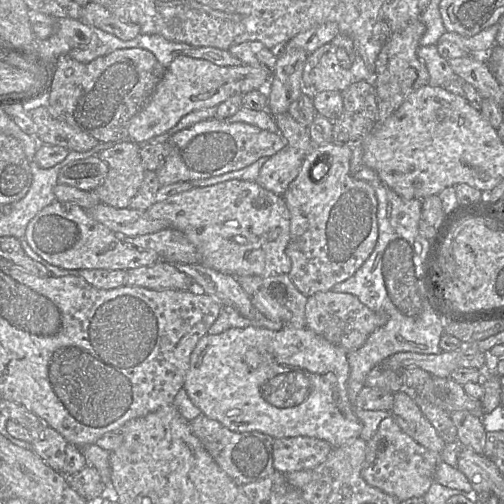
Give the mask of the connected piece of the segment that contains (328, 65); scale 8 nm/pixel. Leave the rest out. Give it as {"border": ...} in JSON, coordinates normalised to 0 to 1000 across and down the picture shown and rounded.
{"border":[[[665,93],[647,103],[619,143],[621,183],[681,181],[700,165],[692,137],[681,135],[669,117]]]}

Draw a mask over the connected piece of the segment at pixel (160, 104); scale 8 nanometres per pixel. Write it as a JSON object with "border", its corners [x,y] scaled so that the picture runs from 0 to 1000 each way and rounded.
{"border":[[[351,111],[329,135],[323,155],[254,250],[258,278],[290,284],[296,276],[329,264],[373,224],[435,208],[464,187],[498,179],[528,179],[542,143],[498,129],[435,131],[405,117]]]}

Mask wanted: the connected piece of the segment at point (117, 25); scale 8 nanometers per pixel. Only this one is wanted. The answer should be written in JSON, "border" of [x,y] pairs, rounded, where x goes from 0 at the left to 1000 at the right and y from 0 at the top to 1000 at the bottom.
{"border":[[[177,4],[163,14],[159,40],[240,79],[260,79],[280,65],[276,50],[238,40],[206,12],[188,4]]]}

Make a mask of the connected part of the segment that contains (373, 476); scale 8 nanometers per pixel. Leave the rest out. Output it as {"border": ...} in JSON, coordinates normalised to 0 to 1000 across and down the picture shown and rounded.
{"border":[[[774,823],[754,837],[746,859],[728,877],[716,944],[732,962],[798,996],[821,986],[841,986],[863,954],[863,933],[873,917],[871,899],[827,879],[796,853]]]}

